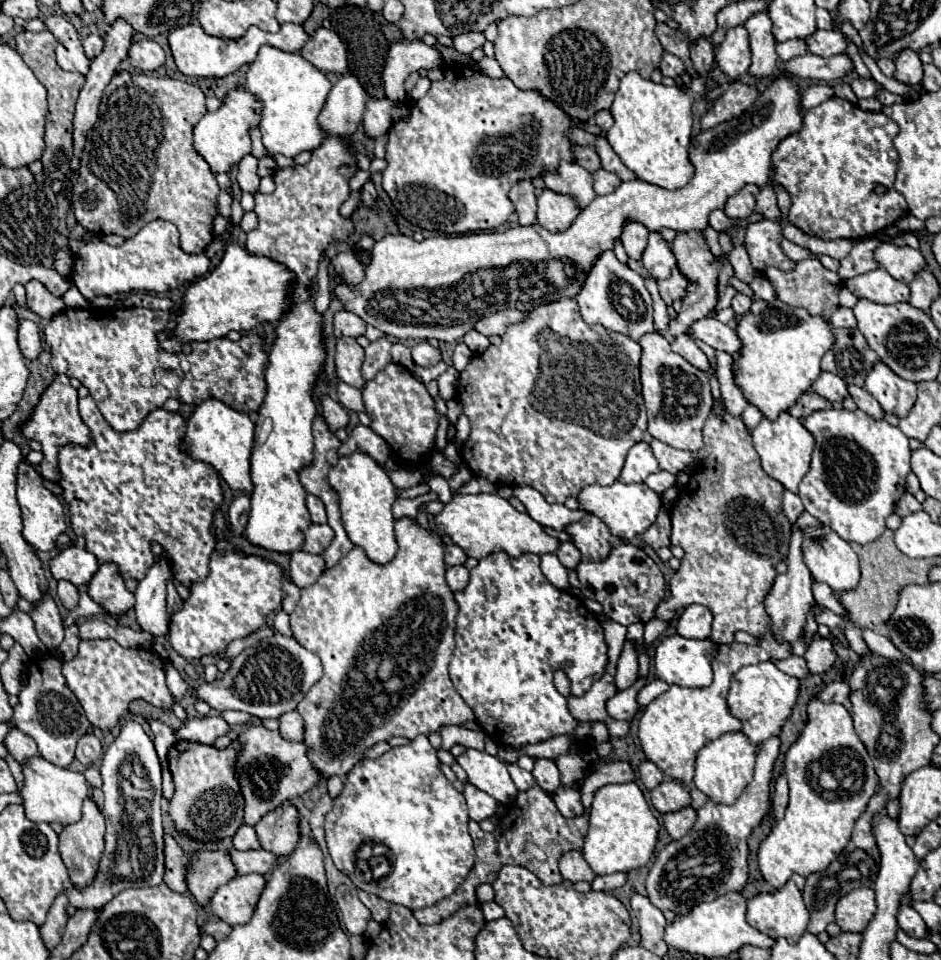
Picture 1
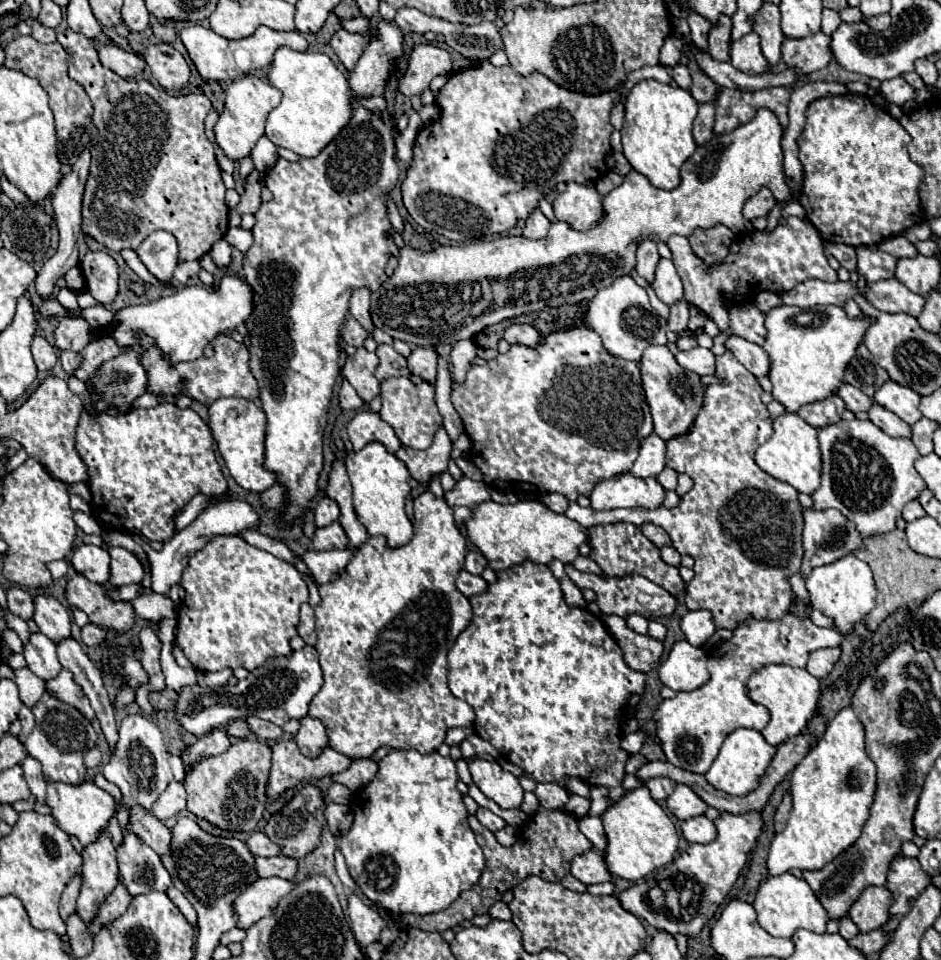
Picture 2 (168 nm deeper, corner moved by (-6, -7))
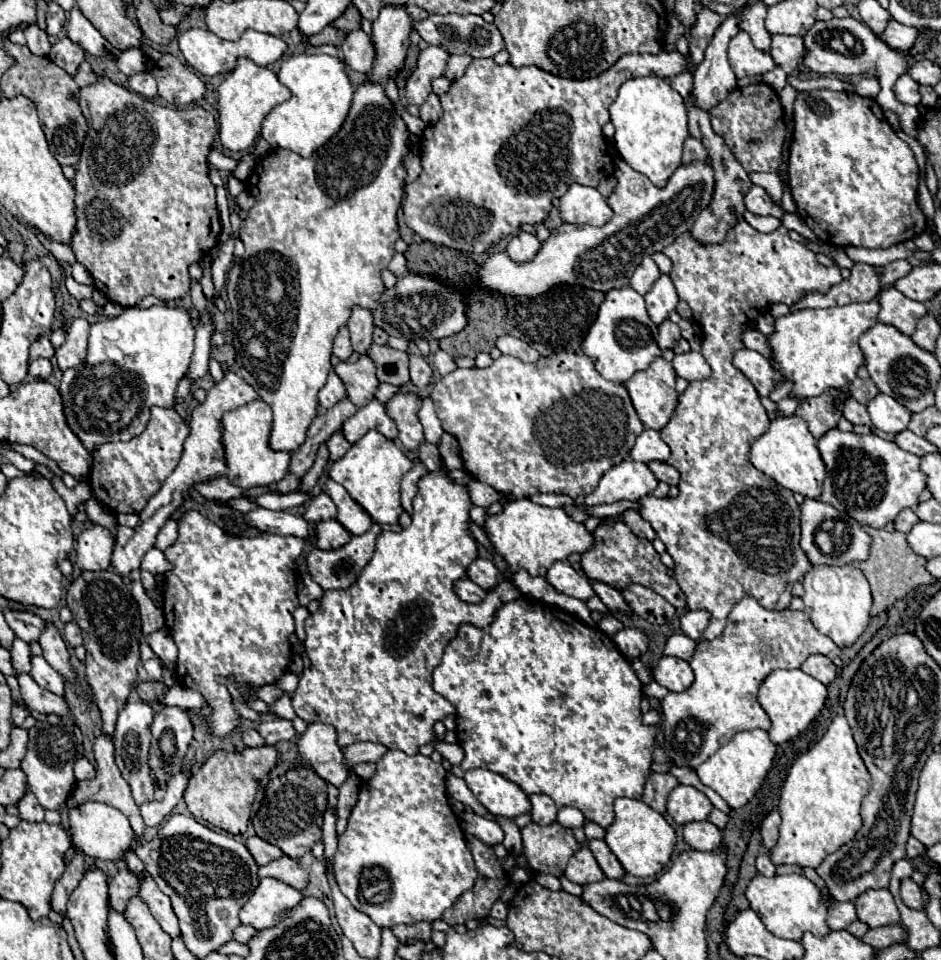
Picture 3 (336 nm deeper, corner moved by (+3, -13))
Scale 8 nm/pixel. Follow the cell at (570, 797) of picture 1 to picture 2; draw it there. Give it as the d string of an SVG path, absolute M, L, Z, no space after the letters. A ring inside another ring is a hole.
M589 815L581 817L579 819L579 829L593 843L595 849L599 849L599 851L605 853L605 849L607 849L607 837L605 837L603 823L601 823L599 817L589 817Z

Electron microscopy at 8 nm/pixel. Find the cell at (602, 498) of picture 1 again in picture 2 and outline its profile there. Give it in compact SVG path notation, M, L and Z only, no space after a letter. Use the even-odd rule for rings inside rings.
M629 471L601 481L589 495L593 509L613 507L649 507L655 509L663 503L665 489L655 477L633 477Z

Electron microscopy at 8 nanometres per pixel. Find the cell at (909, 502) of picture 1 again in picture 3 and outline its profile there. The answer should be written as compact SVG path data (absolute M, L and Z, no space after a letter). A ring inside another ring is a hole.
M902 509L902 511L898 513L898 517L894 519L894 527L896 527L896 531L908 533L916 521L918 521L918 517L914 515L912 509Z

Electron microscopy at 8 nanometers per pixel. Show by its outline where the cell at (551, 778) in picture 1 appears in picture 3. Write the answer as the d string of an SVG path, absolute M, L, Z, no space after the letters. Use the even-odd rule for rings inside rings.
M530 795L530 803L532 803L532 821L534 823L540 823L540 825L548 825L552 821L556 821L556 813L558 813L558 807L556 803L548 797L548 795Z

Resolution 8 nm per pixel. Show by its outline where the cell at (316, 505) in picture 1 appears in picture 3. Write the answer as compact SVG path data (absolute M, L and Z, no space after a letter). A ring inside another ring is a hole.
M326 493L316 495L304 513L304 519L308 519L308 523L312 523L312 525L334 519L334 517L336 517L336 505L332 503L332 499Z

